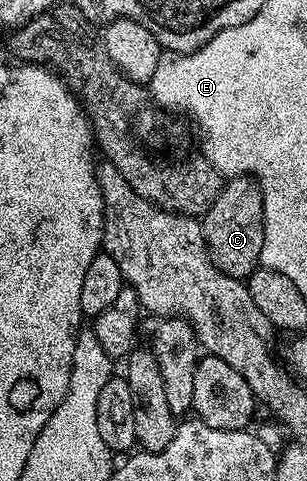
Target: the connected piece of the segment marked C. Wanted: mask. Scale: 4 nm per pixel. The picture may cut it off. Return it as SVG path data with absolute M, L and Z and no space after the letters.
M250 176L226 179L223 190L213 200L207 213L202 215L201 225L207 251L215 267L231 278L250 278L260 265L261 244L265 236L263 193L258 182Z

